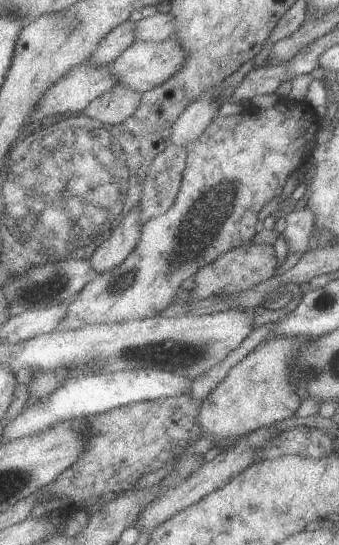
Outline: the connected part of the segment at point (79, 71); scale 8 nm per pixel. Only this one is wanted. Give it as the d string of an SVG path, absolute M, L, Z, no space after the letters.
M89 61L79 64L70 70L60 82L56 82L56 86L52 86L52 90L48 90L48 94L44 94L44 102L40 102L40 110L36 114L32 114L32 121L35 124L36 122L44 124L49 117L56 117L59 114L66 114L66 112L82 114L96 98L110 92L120 84L120 78L116 78L116 74L112 74L110 65L94 66Z

